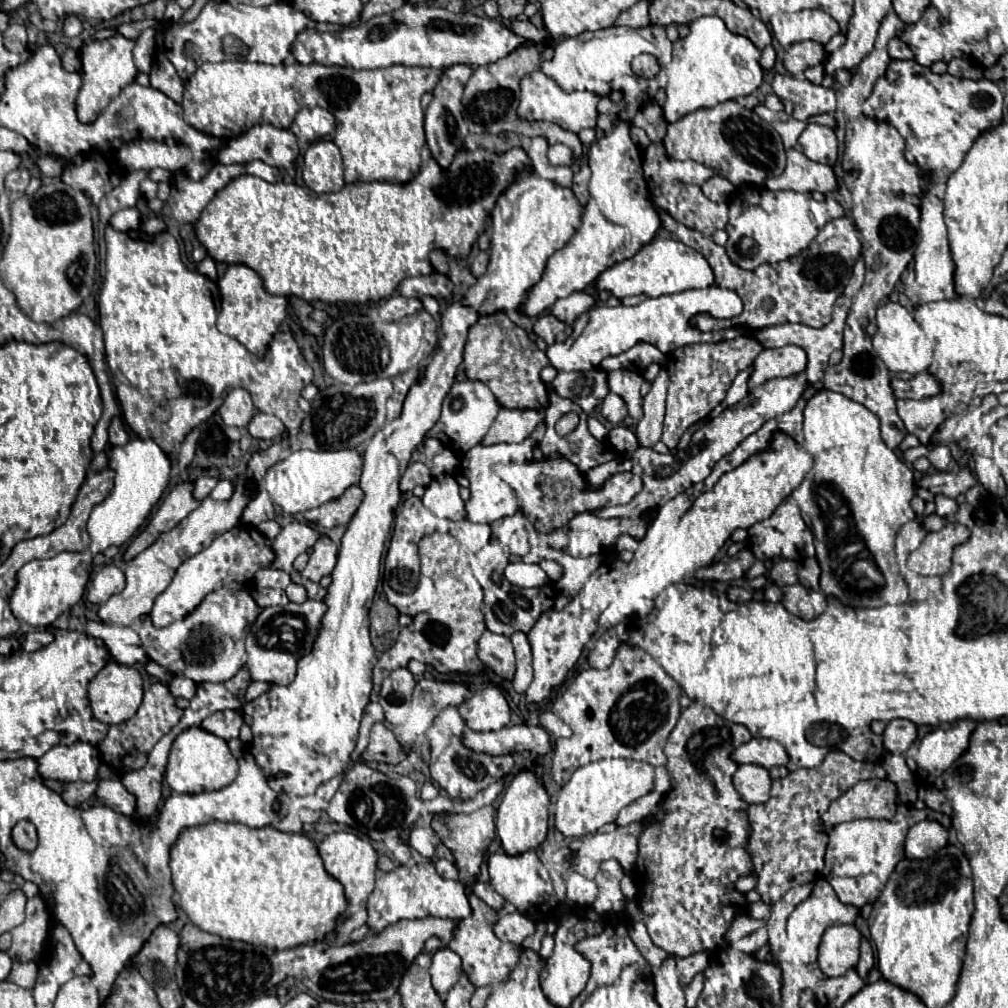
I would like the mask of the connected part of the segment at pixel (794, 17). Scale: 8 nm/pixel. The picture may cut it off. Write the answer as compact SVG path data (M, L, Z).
M805 9L799 13L783 13L771 19L771 29L781 47L789 47L799 41L815 41L825 45L839 33L839 23L821 9Z

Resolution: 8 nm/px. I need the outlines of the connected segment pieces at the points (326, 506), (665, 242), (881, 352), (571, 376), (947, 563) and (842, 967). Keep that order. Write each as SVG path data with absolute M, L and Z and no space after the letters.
M351 485L339 499L327 501L317 509L309 509L303 513L303 517L321 529L347 525L355 509L361 505L361 501L363 501L363 491L357 485Z
M655 235L655 241L651 241L651 245L643 245L643 249L635 253L635 257L619 261L619 265L611 265L611 269L605 269L597 277L595 287L597 291L609 291L617 299L625 299L633 295L659 297L667 293L681 293L687 289L705 289L713 285L713 281L715 275L701 253L683 245L681 241Z
M885 303L877 307L877 333L873 337L873 347L875 353L891 373L911 373L917 375L921 371L927 371L927 367L933 361L933 347L929 343L929 339L925 337L925 333L921 331L921 327L917 325L917 321L913 319L913 313L907 311L903 305L899 303Z
M593 369L585 373L559 373L551 385L561 397L571 399L585 413L595 409L609 393L607 375L603 369Z
M949 521L939 531L927 533L923 543L909 553L907 567L919 575L943 575L951 569L953 549L969 539L969 529Z
M831 925L819 943L817 965L827 977L839 977L853 969L859 959L861 935L855 925Z

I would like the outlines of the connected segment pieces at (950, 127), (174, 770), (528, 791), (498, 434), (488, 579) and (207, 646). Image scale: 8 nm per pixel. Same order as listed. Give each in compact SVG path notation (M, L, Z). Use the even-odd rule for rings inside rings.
M891 61L887 67L887 73L877 79L873 93L863 101L863 115L877 119L877 121L887 121L899 131L899 135L905 139L907 161L915 163L919 167L919 173L929 177L929 185L945 183L949 175L963 163L963 157L971 149L973 141L981 133L997 127L1005 117L1003 93L997 81L959 79L949 73L935 75L931 73L929 67L923 67L917 61Z
M201 727L183 731L171 747L165 779L177 793L203 793L227 787L237 777L237 759L231 755L227 743Z
M531 771L515 775L507 791L503 793L501 805L497 808L497 819L495 819L497 836L501 839L501 847L507 855L519 855L519 853L533 851L545 841L547 817L549 817L547 807L549 807L549 797L539 777Z
M499 409L499 415L495 417L491 429L483 437L483 445L495 445L495 443L523 443L537 423L545 419L541 409Z
M489 543L487 547L483 547L477 555L475 555L475 561L473 561L473 571L475 571L475 577L477 577L477 581L481 583L481 587L483 587L483 593L485 593L485 599L483 599L483 603L485 603L485 609L483 609L483 613L485 613L485 625L487 625L487 629L491 631L491 633L501 633L501 635L511 635L511 633L515 633L515 631L523 631L523 633L527 633L533 625L535 625L535 621L537 621L537 617L535 617L535 613L531 613L531 611L525 611L525 609L521 609L521 607L517 607L515 603L513 603L513 585L509 585L507 581L505 581L505 577L503 577L503 569L507 567L507 563L509 563L509 559L507 559L507 555L505 555L505 551L503 551L503 547L499 545L499 543Z
M223 587L215 593L209 593L185 619L163 629L153 627L149 617L143 615L139 633L151 633L151 639L145 643L147 655L173 675L189 677L195 683L223 683L245 665L247 653L243 649L243 633L245 627L257 619L257 615L259 607L247 589Z

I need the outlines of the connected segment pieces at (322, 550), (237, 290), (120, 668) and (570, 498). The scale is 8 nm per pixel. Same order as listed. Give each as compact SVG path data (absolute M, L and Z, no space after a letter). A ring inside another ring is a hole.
M321 535L309 553L307 567L301 571L301 575L317 583L323 575L329 575L333 571L335 561L337 561L337 545L327 535Z
M229 265L225 275L217 281L217 285L221 289L221 311L217 319L217 329L237 339L257 357L263 357L269 341L273 339L273 333L287 317L287 299L265 293L261 277L245 265Z
M109 661L99 673L97 677L91 681L89 685L89 699L91 699L91 707L93 707L93 715L107 723L107 725L117 725L123 723L127 719L131 719L141 701L143 701L143 679L141 673L135 667L127 667L127 665L119 665L117 661Z
M555 455L551 459L543 459L543 461L497 465L495 473L507 485L511 485L511 489L517 495L517 505L525 513L527 521L533 523L535 529L539 529L539 531L553 531L557 527L563 527L563 525L567 525L567 521L571 517L575 517L577 513L583 513L583 511L629 503L643 489L641 477L637 477L633 473L617 473L601 489L591 491L585 483L583 475L579 473L579 469L559 455Z

